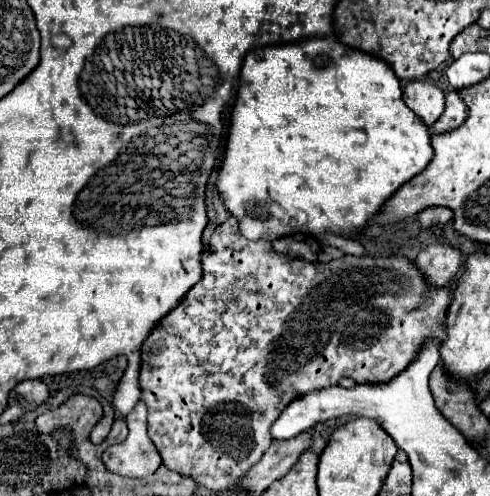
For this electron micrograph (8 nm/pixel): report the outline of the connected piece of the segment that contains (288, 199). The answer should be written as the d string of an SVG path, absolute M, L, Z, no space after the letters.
M335 36L327 38L311 38L311 40L301 40L297 44L283 44L283 46L265 46L265 48L255 48L251 50L241 68L239 76L239 92L237 100L231 112L231 128L229 128L229 138L227 138L227 150L225 150L225 160L217 176L217 190L227 206L227 210L237 216L241 234L249 240L275 240L281 236L289 236L295 232L319 236L323 232L331 232L343 238L351 240L361 240L367 220L371 220L393 196L395 190L399 190L405 182L409 182L413 176L421 174L425 166L431 162L433 148L431 148L431 134L425 124L409 112L409 108L403 104L401 98L401 82L395 76L395 72L377 56L369 56L365 52L345 48Z

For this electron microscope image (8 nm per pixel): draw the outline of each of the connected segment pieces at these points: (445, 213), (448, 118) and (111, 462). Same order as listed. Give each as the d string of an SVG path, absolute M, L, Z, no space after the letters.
M433 206L433 208L425 208L417 214L421 226L429 228L429 226L437 226L437 224L447 224L449 220L453 220L453 210L449 208L441 208L441 206Z
M453 90L445 96L445 112L443 116L431 126L433 134L445 134L449 130L459 128L469 116L469 110L465 106L465 102L459 98L459 94Z
M139 402L133 412L127 414L129 436L125 442L109 446L103 452L103 464L121 476L145 478L151 476L161 466L161 456L155 444L147 436L147 408Z

